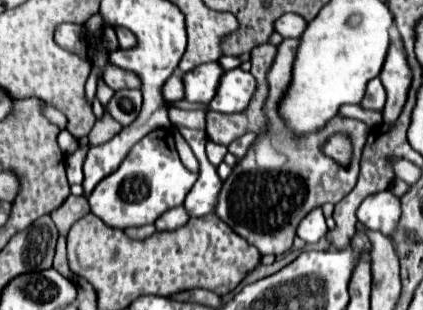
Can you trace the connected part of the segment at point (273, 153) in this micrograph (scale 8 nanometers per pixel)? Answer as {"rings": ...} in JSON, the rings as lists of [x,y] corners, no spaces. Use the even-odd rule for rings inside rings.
{"rings":[[[283,39],[277,45],[275,61],[267,71],[269,95],[263,105],[263,113],[267,119],[265,131],[257,135],[247,155],[235,163],[231,175],[223,181],[215,207],[215,215],[221,221],[225,221],[239,237],[255,245],[261,251],[261,255],[267,253],[281,255],[289,251],[293,245],[295,229],[301,217],[309,213],[309,209],[321,207],[329,201],[339,203],[353,189],[353,185],[357,183],[361,149],[369,133],[369,127],[363,121],[341,117],[341,115],[331,119],[319,133],[311,133],[305,137],[295,137],[285,129],[283,119],[277,113],[277,105],[285,93],[285,87],[291,81],[295,49],[297,49],[297,39]],[[337,133],[347,135],[353,145],[351,163],[347,167],[339,165],[327,155],[309,155],[309,151],[319,151],[327,143],[327,139]]]}

